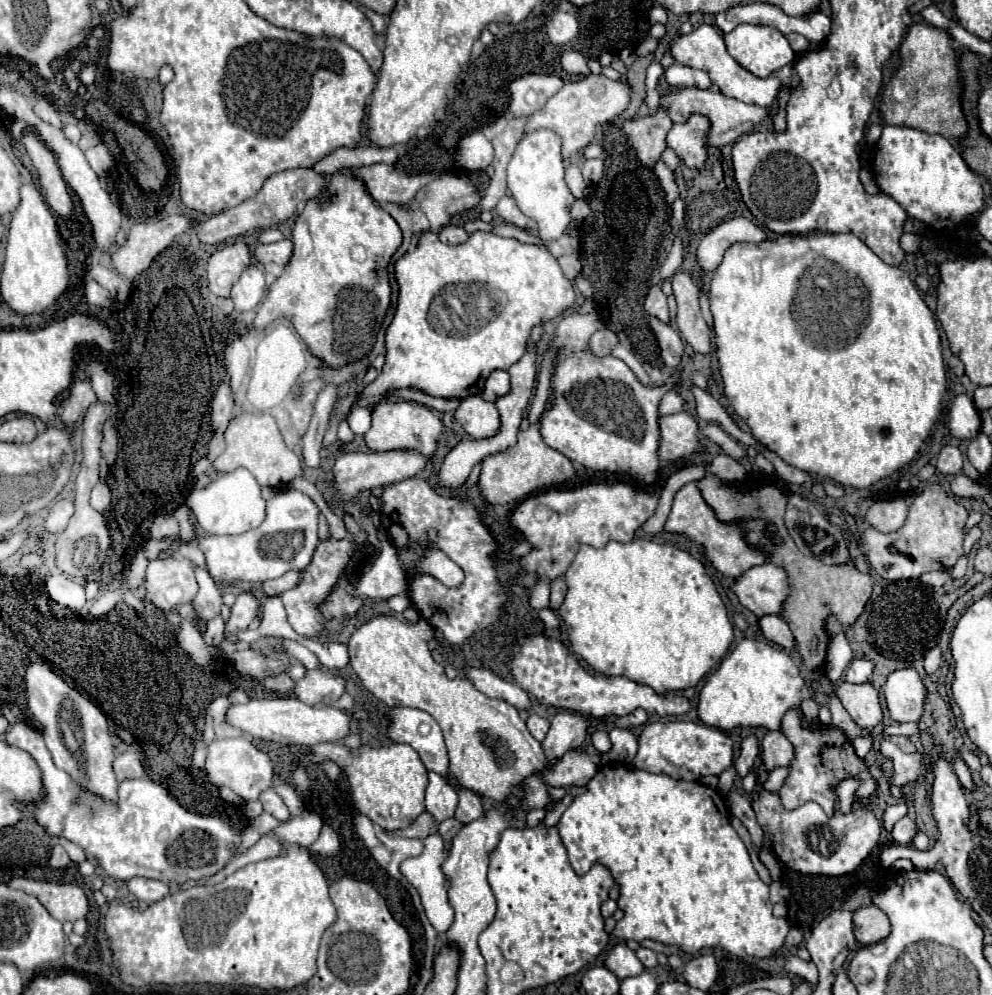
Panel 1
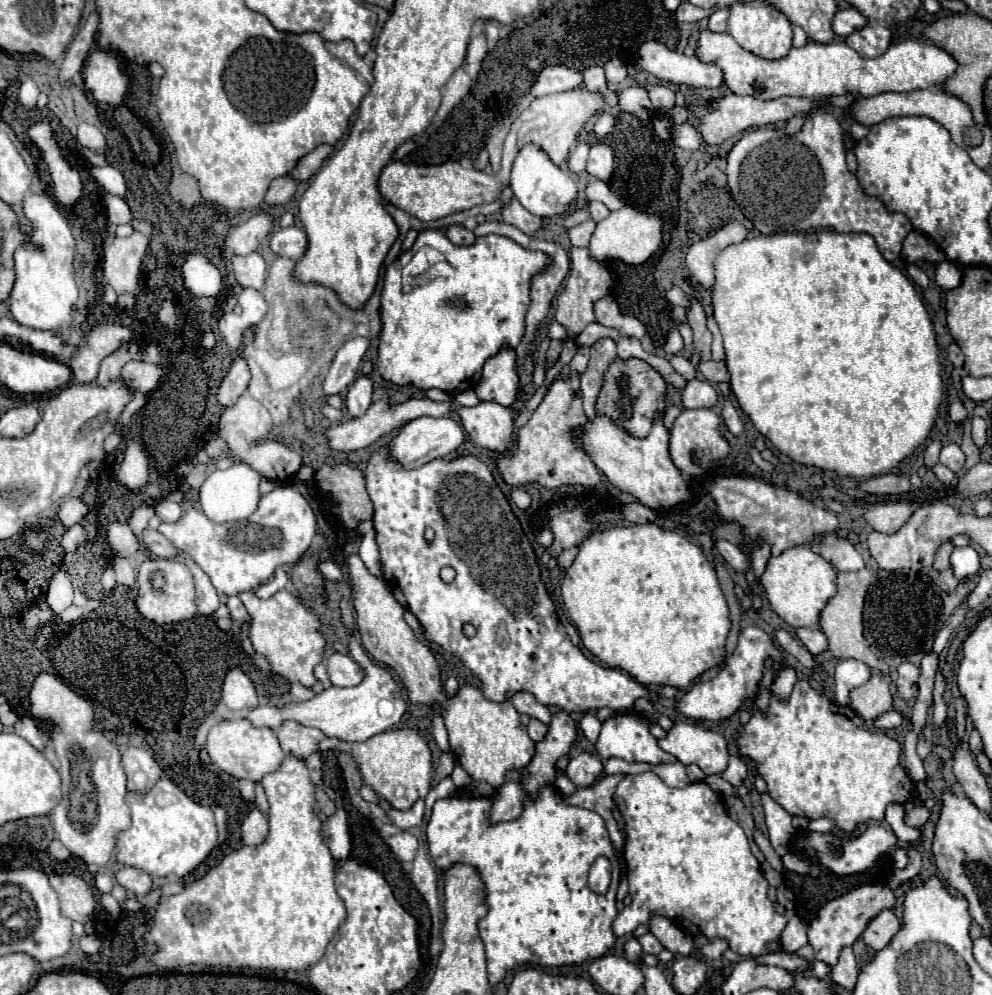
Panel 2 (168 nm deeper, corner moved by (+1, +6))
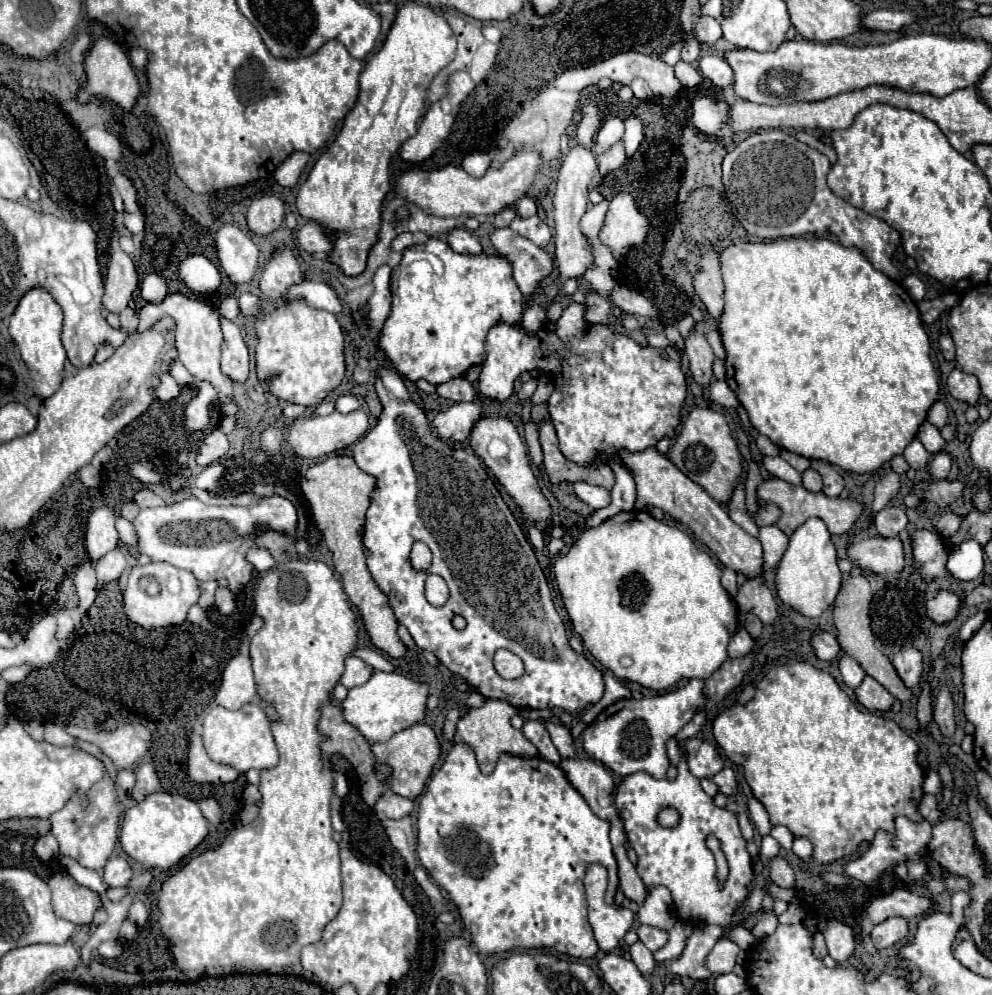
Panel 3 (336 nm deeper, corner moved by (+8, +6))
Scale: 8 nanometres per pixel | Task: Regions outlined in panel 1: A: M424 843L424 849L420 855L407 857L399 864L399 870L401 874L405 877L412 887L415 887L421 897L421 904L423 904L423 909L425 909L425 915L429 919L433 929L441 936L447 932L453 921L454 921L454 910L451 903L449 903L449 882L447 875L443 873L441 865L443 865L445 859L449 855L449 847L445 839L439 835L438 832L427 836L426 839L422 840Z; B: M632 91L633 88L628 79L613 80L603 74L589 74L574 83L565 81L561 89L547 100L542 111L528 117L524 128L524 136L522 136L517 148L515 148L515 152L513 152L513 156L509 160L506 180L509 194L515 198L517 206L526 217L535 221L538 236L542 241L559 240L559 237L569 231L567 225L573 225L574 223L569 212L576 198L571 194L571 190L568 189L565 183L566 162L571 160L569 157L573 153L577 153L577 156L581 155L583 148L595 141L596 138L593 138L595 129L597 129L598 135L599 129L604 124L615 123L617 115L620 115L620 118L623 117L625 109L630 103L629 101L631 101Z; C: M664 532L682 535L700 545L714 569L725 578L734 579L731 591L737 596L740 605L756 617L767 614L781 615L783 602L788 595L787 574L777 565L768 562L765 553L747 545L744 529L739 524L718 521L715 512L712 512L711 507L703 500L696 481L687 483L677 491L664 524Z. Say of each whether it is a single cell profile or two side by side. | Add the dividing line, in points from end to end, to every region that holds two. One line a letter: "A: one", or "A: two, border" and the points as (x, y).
A: one
B: two, border (524, 134), (540, 127), (553, 129), (561, 139), (561, 154), (566, 161)
C: two, border (767, 562), (747, 568), (734, 579)

